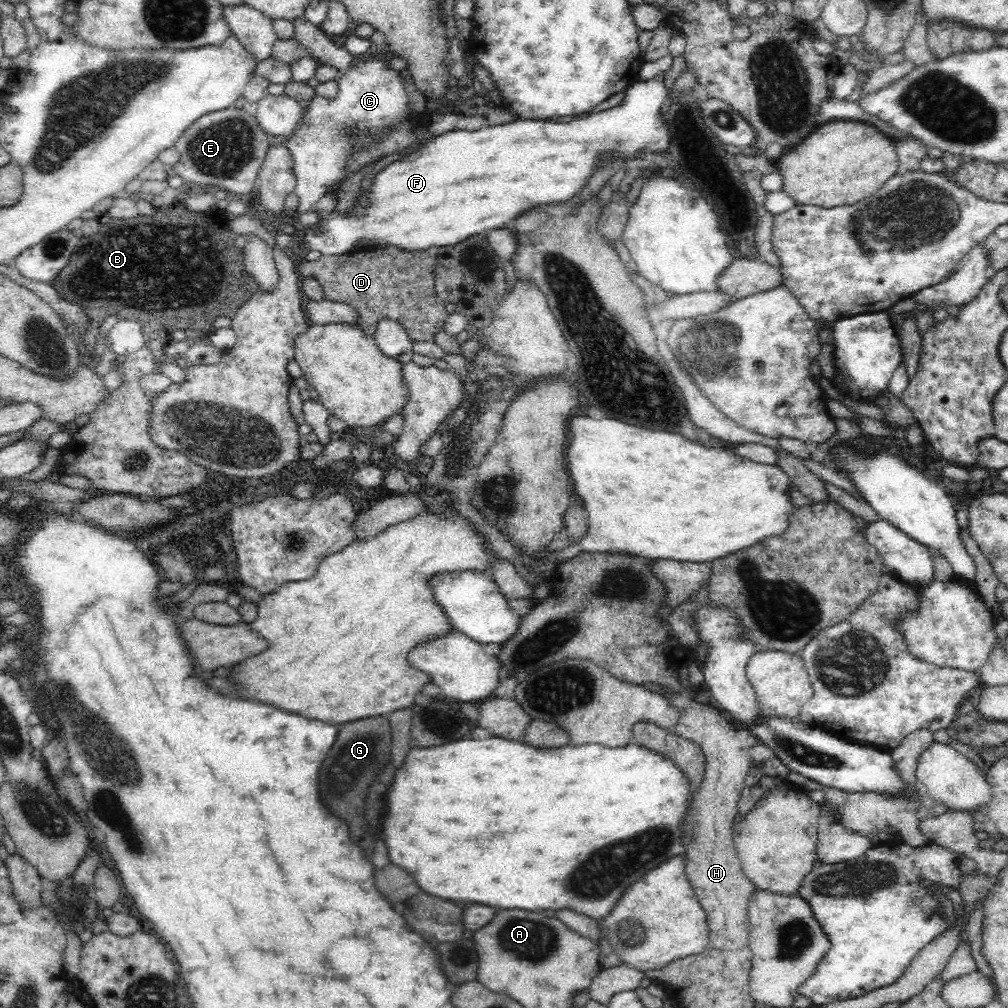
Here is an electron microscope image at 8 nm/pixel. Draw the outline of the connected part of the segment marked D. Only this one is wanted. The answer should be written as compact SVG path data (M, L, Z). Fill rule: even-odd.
M365 248L344 255L321 255L317 260L305 261L296 266L298 274L316 279L322 287L323 298L334 302L349 304L357 312L355 325L367 335L373 334L382 318L394 320L405 327L411 341L434 342L434 336L442 332L446 319L447 304L435 292L434 272L436 258L428 252L403 252L395 248ZM398 303L403 312L385 313L385 306Z

